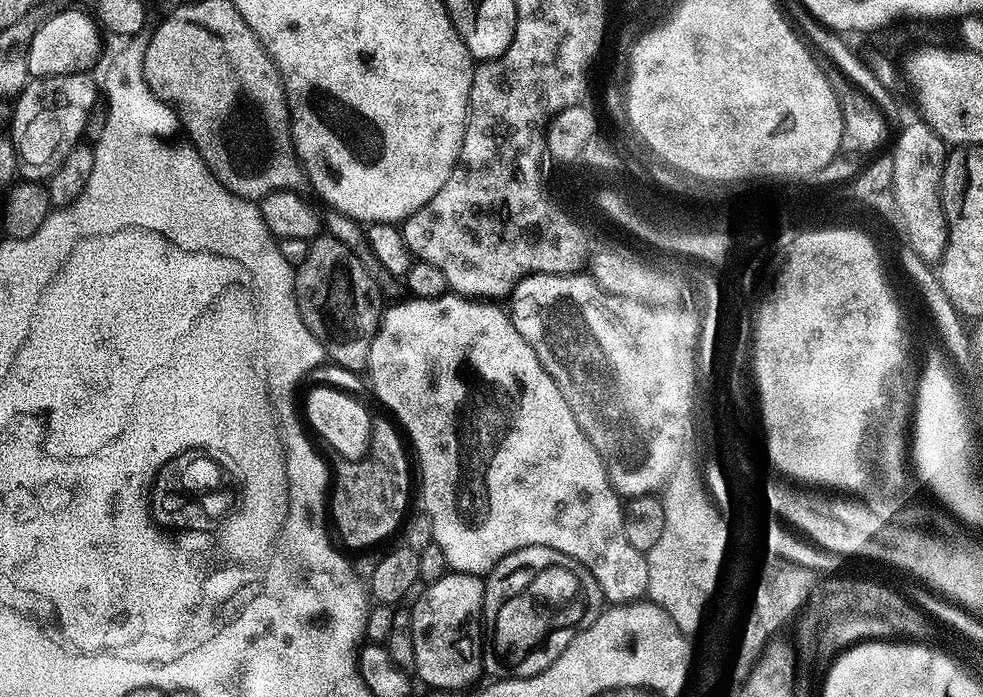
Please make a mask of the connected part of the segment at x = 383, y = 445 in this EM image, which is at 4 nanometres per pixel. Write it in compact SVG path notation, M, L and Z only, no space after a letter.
M373 419L368 455L361 460L347 460L337 455L331 457L330 520L335 535L344 539L345 549L371 549L376 546L372 544L386 539L395 528L397 531L409 511L408 496L404 491L408 488L410 456L397 425L391 419L388 420Z

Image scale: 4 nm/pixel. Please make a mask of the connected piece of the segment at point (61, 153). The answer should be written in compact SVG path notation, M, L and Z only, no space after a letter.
M71 72L61 76L42 76L29 79L27 86L15 97L12 109L10 139L16 147L19 160L19 175L25 180L48 182L59 167L65 162L67 155L81 143L87 120L94 115L92 108L98 96L98 84L91 80L88 72Z

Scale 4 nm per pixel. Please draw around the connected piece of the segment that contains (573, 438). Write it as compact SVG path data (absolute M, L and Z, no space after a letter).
M445 294L429 300L404 298L401 304L392 304L389 308L387 305L381 311L379 323L369 342L366 373L368 372L369 378L372 379L372 392L393 412L391 415L395 423L410 441L415 463L416 460L420 463L420 500L424 503L421 504L422 511L430 518L432 542L442 546L442 554L446 554L446 562L451 571L465 572L479 577L491 572L502 557L514 550L526 546L546 546L550 550L558 550L566 554L574 562L581 564L585 573L591 579L592 576L596 579L596 584L600 587L601 594L608 599L609 605L631 604L639 601L648 590L647 558L645 553L639 552L627 541L622 497L608 480L608 472L604 469L598 450L594 450L594 446L578 426L570 406L566 406L566 398L562 398L562 390L558 390L554 378L546 374L542 362L538 362L538 354L534 354L526 338L518 334L518 330L512 324L511 315L505 309L503 312L496 304L499 303L459 294Z

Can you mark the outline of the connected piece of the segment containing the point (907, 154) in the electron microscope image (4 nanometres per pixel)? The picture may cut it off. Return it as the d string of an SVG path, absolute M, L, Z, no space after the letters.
M926 122L908 124L900 132L900 137L895 137L894 143L899 152L896 157L896 180L899 189L901 209L909 218L909 227L912 229L912 239L916 241L916 248L920 249L921 258L927 262L939 262L944 258L944 251L948 245L948 223L944 207L940 201L940 183L944 173L946 159L946 145L931 126Z

